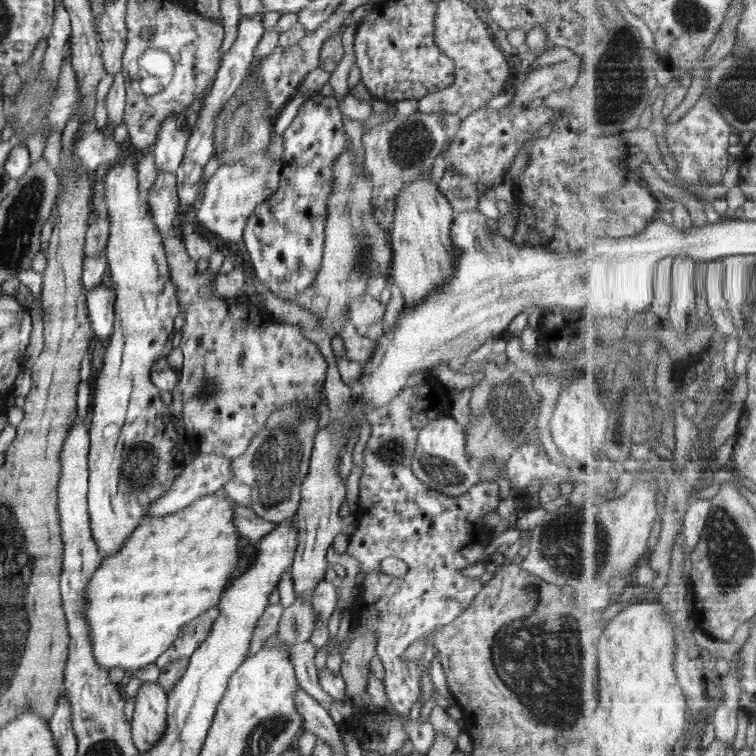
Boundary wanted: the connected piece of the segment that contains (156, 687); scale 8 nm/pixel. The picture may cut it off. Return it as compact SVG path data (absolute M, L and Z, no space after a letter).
M143 681L135 700L131 735L136 748L144 754L166 731L167 693L157 682Z

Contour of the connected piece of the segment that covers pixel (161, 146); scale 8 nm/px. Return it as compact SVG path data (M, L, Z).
M180 114L168 115L160 125L158 138L152 145L157 173L177 174L189 139L180 126L176 125L182 118Z

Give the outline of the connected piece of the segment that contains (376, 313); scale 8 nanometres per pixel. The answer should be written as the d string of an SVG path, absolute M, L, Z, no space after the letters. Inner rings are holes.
M366 293L359 298L354 298L349 303L348 317L350 317L350 322L357 329L357 332L365 334L368 327L383 320L382 317L386 309L386 305Z

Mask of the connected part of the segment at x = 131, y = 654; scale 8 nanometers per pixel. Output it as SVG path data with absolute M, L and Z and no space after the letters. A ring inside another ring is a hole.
M217 491L215 494L210 494L210 496L202 496L202 498L194 500L194 502L190 503L190 506L186 506L186 508L174 512L174 514L151 518L134 529L134 532L130 534L124 545L118 549L118 553L108 555L108 557L104 557L101 560L100 566L94 571L92 579L86 585L86 600L88 601L86 601L86 607L84 607L84 620L88 622L88 628L90 628L92 654L94 654L94 660L100 668L106 668L108 671L112 670L112 668L123 668L125 671L130 668L138 671L149 664L155 663L158 657L164 654L164 651L172 647L172 643L178 637L178 632L180 632L182 625L190 622L190 620L204 613L204 611L217 606L224 589L226 589L226 583L234 577L234 574L239 572L241 559L239 549L240 532L234 526L234 504L232 504L232 499L230 496L228 498L218 496Z

